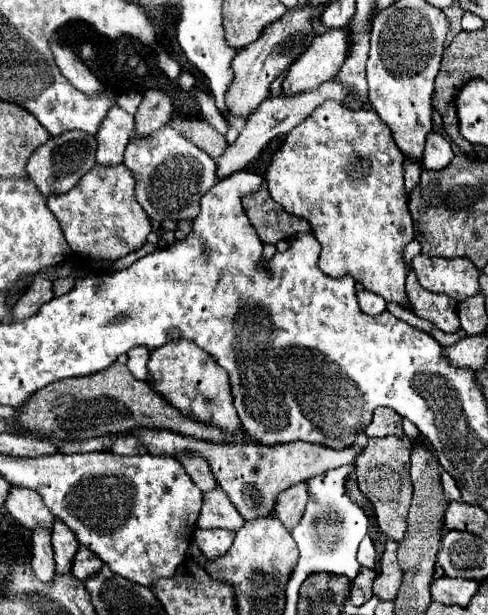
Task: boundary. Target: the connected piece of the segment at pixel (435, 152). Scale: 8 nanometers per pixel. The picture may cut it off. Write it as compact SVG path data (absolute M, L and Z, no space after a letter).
M433 130L427 134L427 146L423 152L423 166L429 170L439 170L445 168L451 160L453 160L453 150L451 150L451 142L439 132Z

